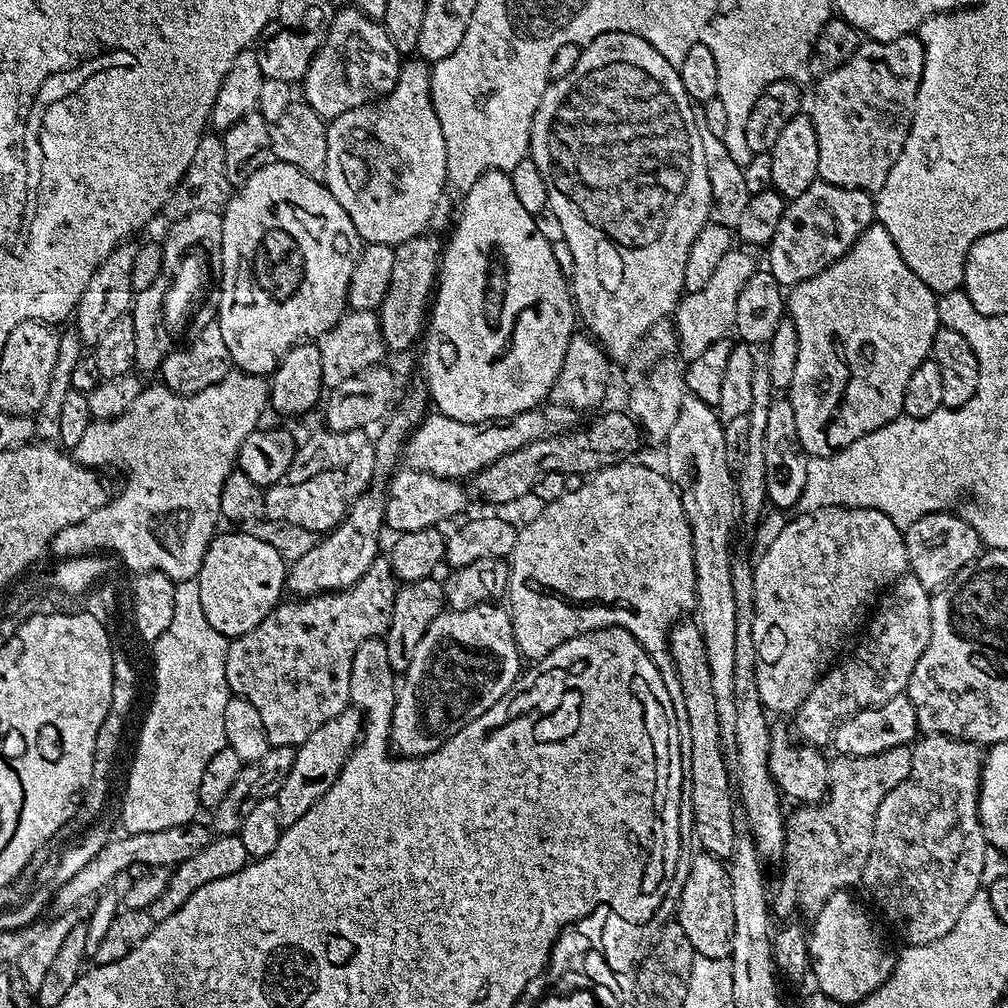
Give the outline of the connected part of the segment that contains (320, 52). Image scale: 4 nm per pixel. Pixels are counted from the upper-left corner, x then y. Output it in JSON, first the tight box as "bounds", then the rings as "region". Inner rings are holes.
{"bounds":[303,6,398,122],"region":[[[354,6],[344,8],[333,16],[331,13],[324,39],[312,55],[312,61],[304,74],[303,103],[311,106],[328,122],[358,106],[371,104],[381,96],[387,96],[396,84],[398,64],[392,59],[392,43],[383,23],[371,20]]]}

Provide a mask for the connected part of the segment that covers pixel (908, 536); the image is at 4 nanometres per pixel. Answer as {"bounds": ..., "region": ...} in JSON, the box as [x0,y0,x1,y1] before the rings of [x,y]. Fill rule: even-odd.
{"bounds":[903,511,982,590],"region":[[[951,511],[928,512],[907,528],[903,529],[908,572],[922,582],[929,590],[944,587],[953,574],[962,566],[975,560],[982,551],[980,535],[976,533],[958,514]]]}

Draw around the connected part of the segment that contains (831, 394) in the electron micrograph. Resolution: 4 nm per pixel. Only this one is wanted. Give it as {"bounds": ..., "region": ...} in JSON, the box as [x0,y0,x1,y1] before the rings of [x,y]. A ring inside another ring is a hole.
{"bounds":[786,222,941,458],"region":[[[873,222],[850,246],[846,254],[826,266],[814,278],[806,278],[806,282],[797,284],[786,296],[786,312],[792,325],[798,330],[798,358],[794,362],[794,378],[786,392],[786,399],[792,406],[796,439],[803,451],[812,458],[827,458],[835,452],[849,448],[858,438],[886,426],[891,420],[897,419],[903,413],[902,398],[906,390],[906,382],[910,374],[914,374],[917,366],[923,360],[929,359],[932,350],[932,339],[937,328],[941,327],[940,319],[936,314],[937,293],[931,292],[919,278],[906,266],[898,254],[890,234],[879,222]]]}

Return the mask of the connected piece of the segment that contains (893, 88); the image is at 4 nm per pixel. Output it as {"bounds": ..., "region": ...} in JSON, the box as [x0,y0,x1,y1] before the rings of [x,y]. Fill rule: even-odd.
{"bounds":[806,35,924,194],"region":[[[915,35],[899,36],[890,42],[865,39],[844,64],[815,81],[812,105],[809,108],[807,105],[806,112],[812,119],[817,138],[816,175],[819,179],[869,194],[880,191],[886,182],[886,174],[890,174],[908,137],[908,128],[912,124],[912,103],[916,101],[916,87],[920,84],[920,69],[923,67],[924,48]]]}

